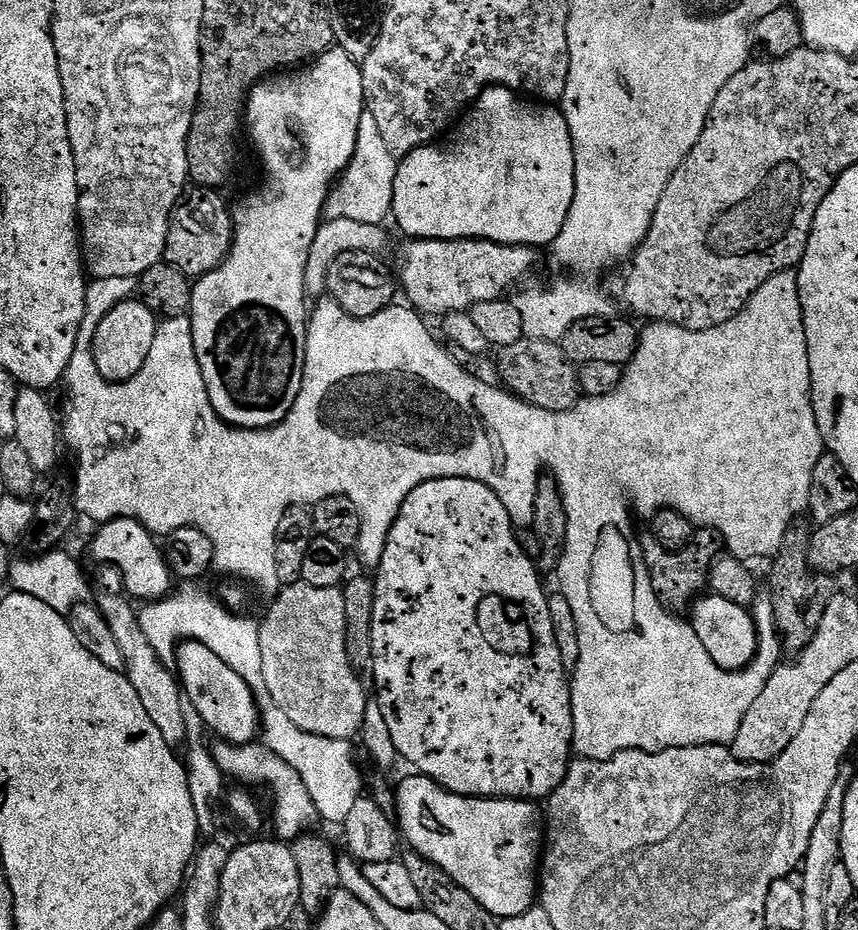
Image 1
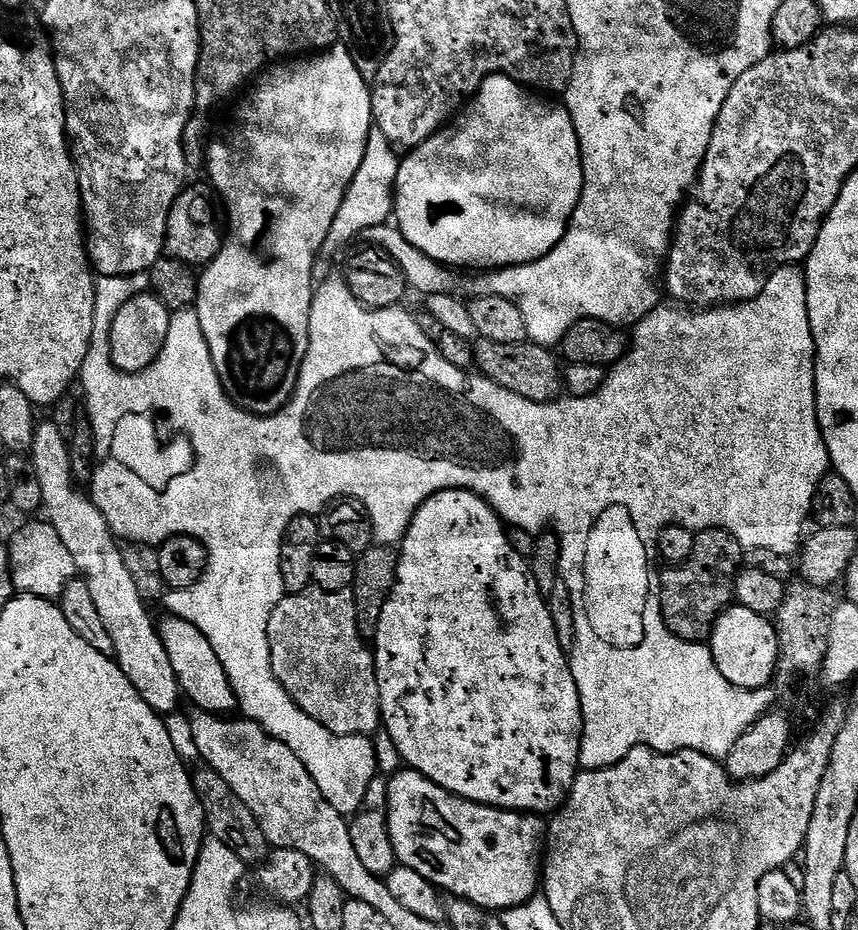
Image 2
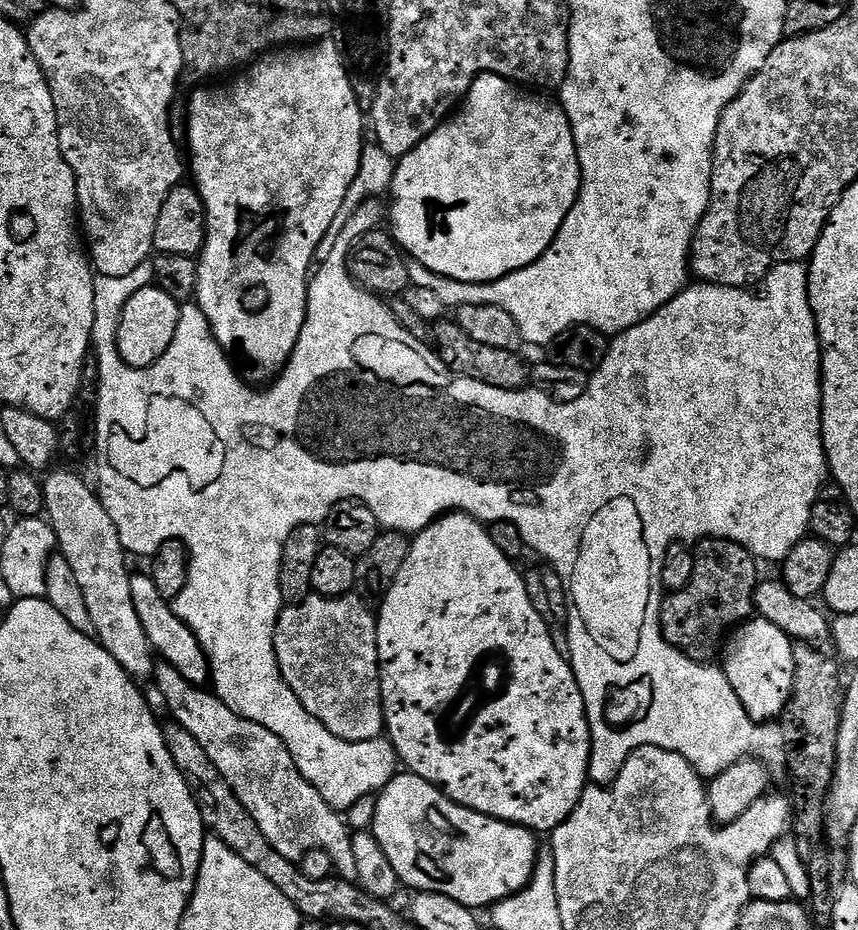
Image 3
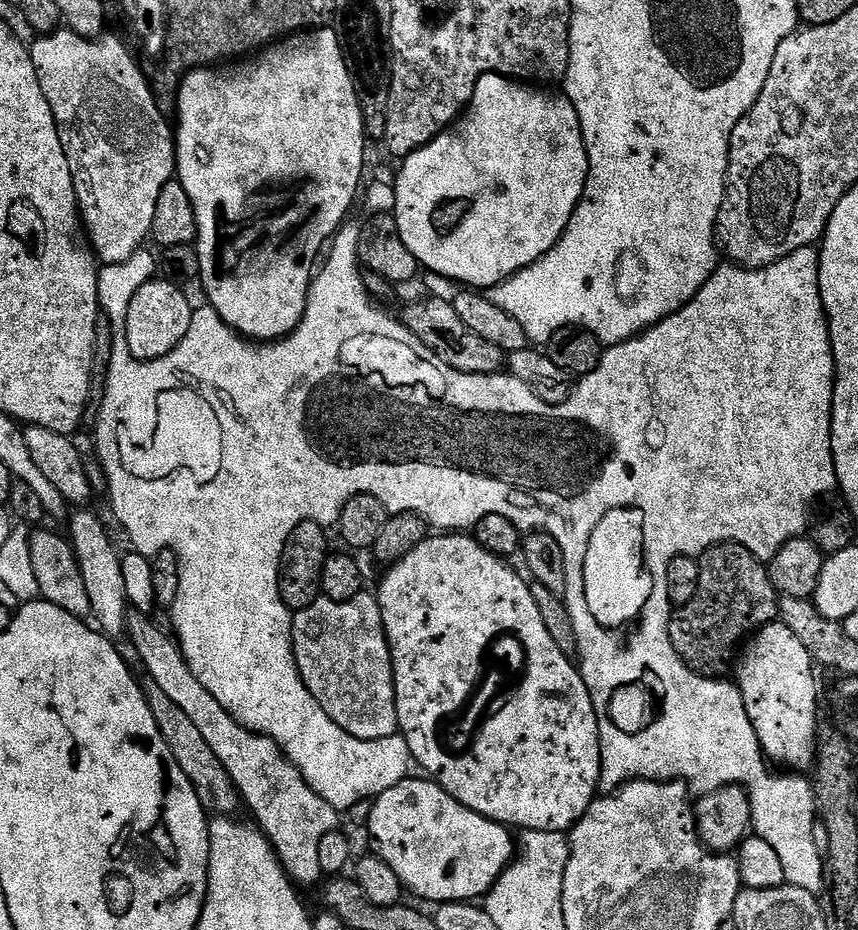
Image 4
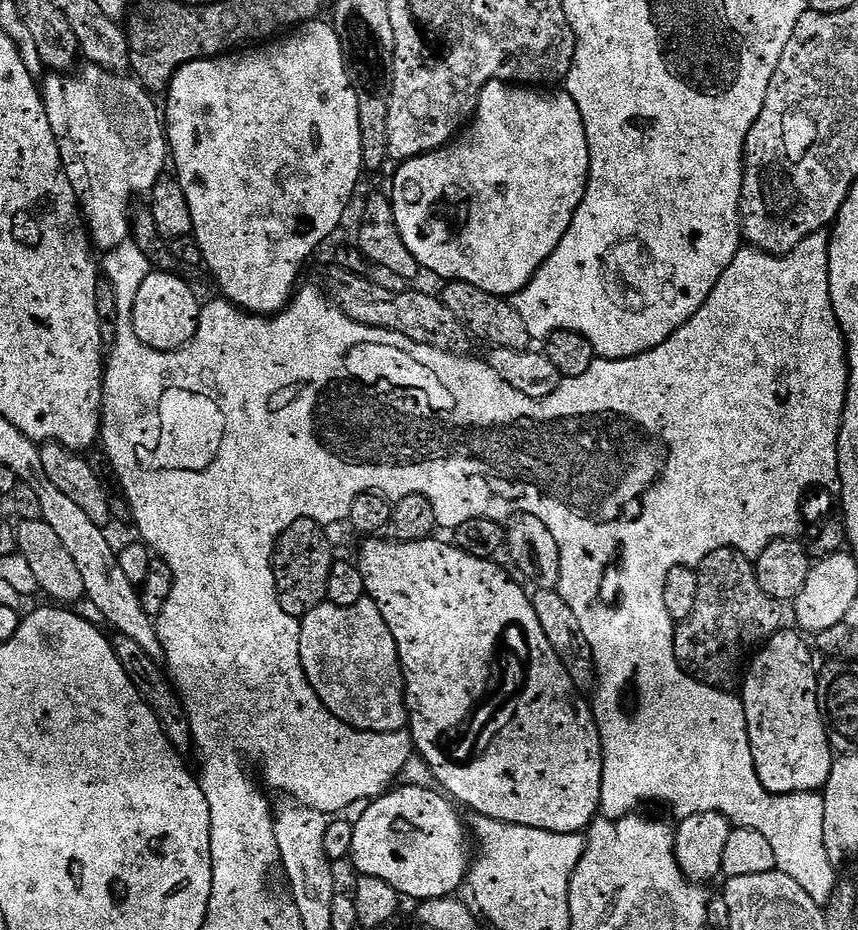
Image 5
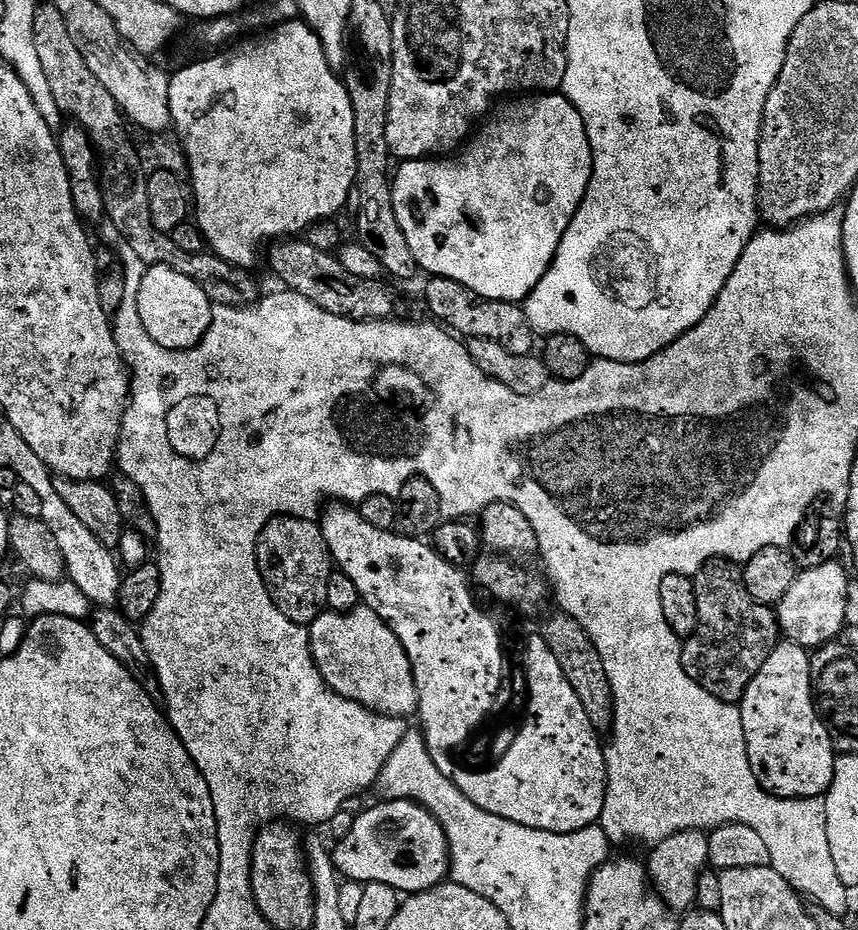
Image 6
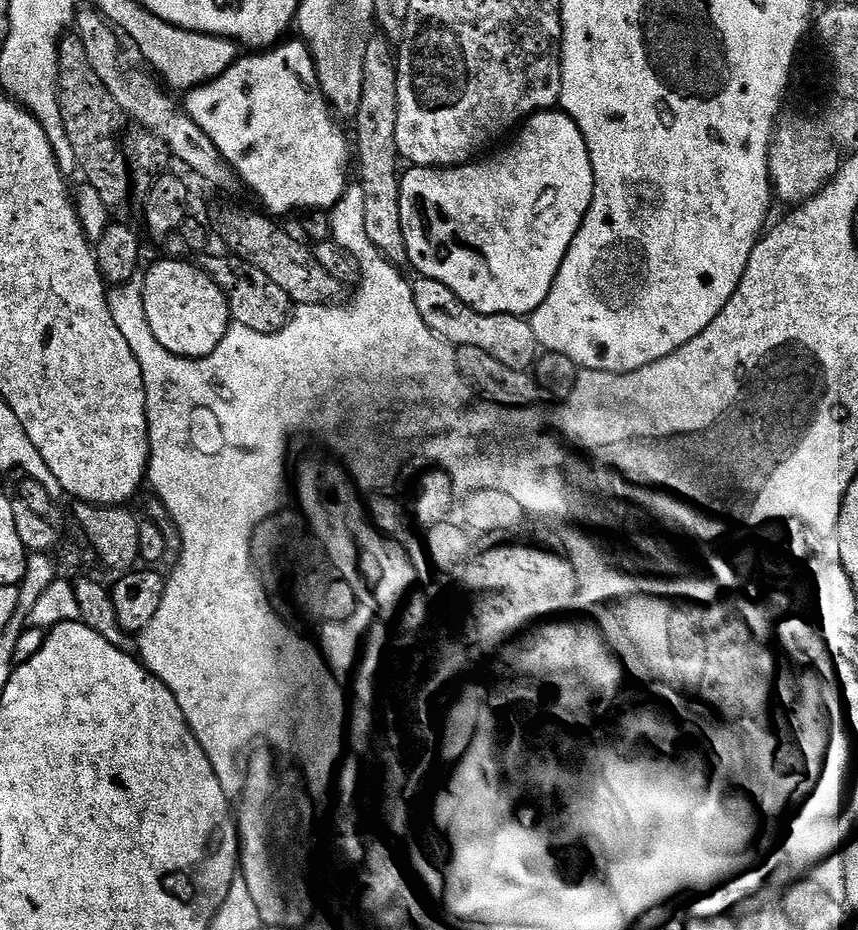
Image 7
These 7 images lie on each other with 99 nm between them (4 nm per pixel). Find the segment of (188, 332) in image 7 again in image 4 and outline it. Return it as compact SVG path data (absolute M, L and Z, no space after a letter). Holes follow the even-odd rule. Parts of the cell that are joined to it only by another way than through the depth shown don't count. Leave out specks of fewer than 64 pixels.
M153 278L134 294L130 310L126 314L126 342L134 358L157 360L174 351L178 342L186 338L186 330L190 330L194 304L184 297L184 292L185 289L179 284L171 284L163 278Z

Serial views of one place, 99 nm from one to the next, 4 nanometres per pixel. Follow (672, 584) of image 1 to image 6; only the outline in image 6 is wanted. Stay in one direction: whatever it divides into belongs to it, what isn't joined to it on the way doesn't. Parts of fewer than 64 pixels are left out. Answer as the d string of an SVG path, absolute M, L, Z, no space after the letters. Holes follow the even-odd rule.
M716 556L708 560L695 574L696 601L698 602L698 626L694 634L683 641L680 657L682 666L698 686L702 686L714 698L727 704L739 705L746 694L750 682L754 682L754 674L766 666L766 658L781 643L782 633L778 612L775 607L760 604L746 591L743 567L737 561L728 559L727 556Z

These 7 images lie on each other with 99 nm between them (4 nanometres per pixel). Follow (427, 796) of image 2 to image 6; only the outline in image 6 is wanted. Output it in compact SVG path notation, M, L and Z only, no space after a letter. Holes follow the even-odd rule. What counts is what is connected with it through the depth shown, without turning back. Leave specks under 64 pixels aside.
M384 800L356 816L346 838L335 845L332 861L345 881L366 885L382 882L401 894L425 892L445 883L450 872L448 839L442 826L413 800Z

